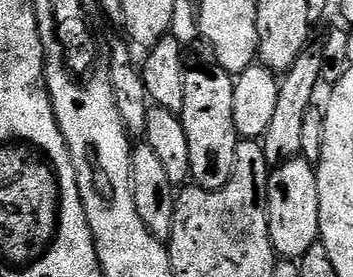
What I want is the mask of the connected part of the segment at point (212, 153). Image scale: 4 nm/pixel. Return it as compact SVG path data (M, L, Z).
M213 60L198 62L184 72L184 108L182 123L188 135L188 153L192 164L190 177L206 190L219 190L230 183L240 141L236 120L232 116L235 75Z

